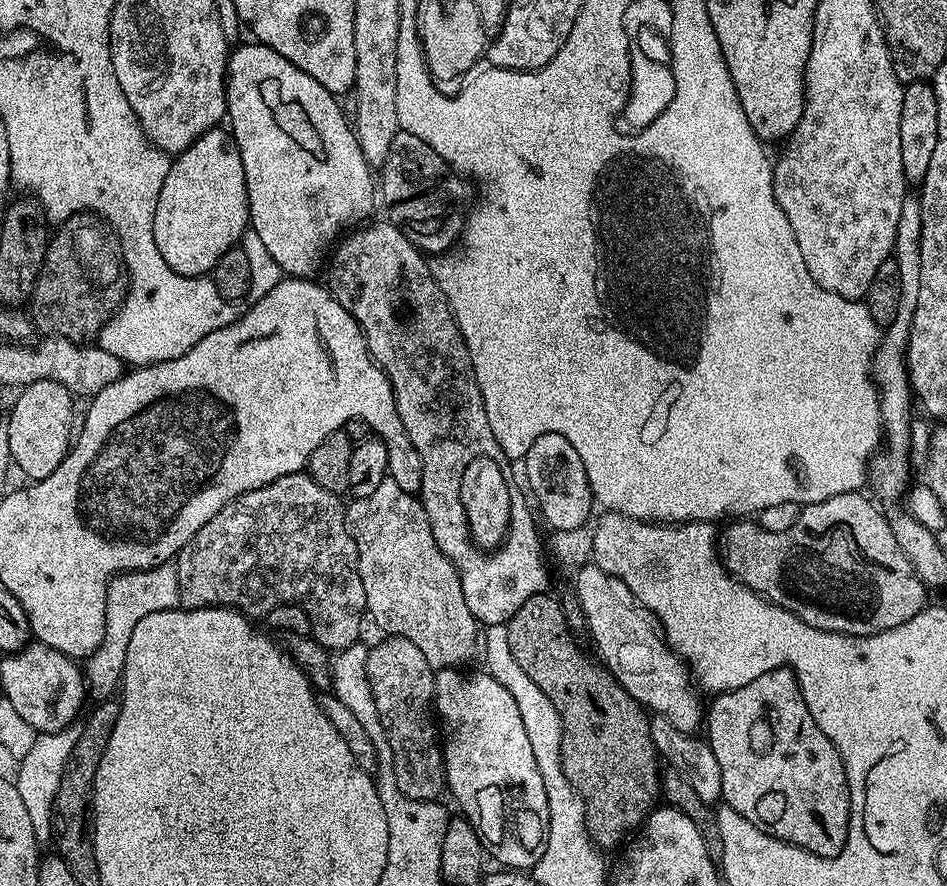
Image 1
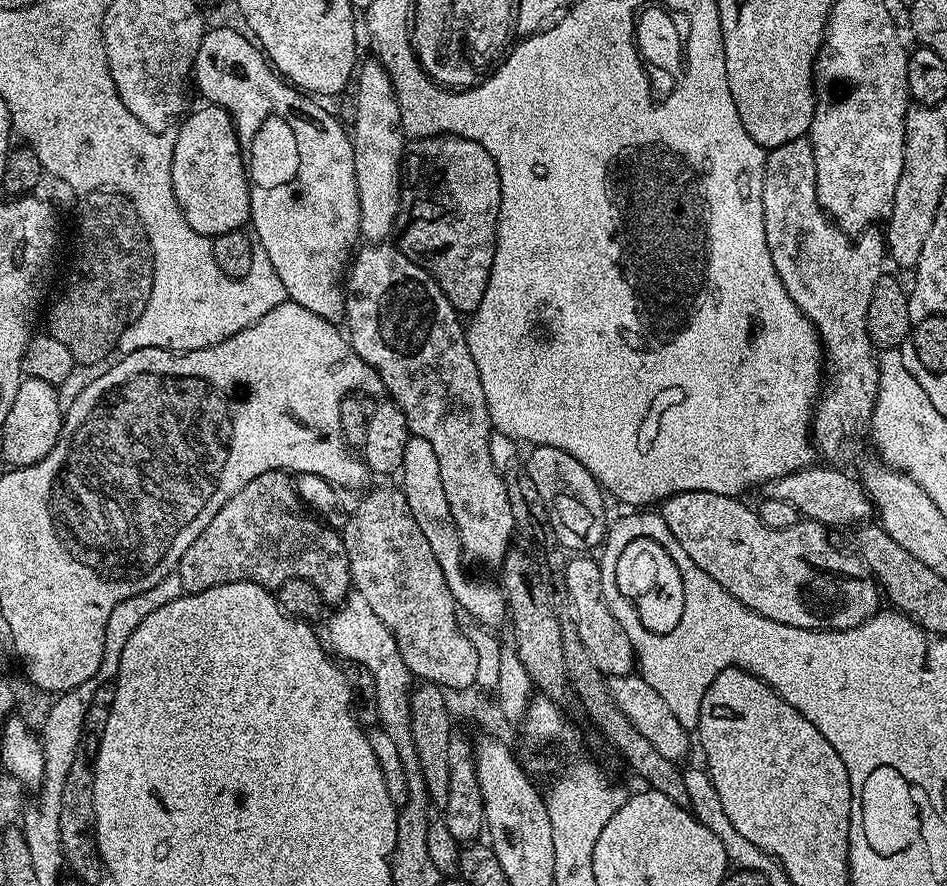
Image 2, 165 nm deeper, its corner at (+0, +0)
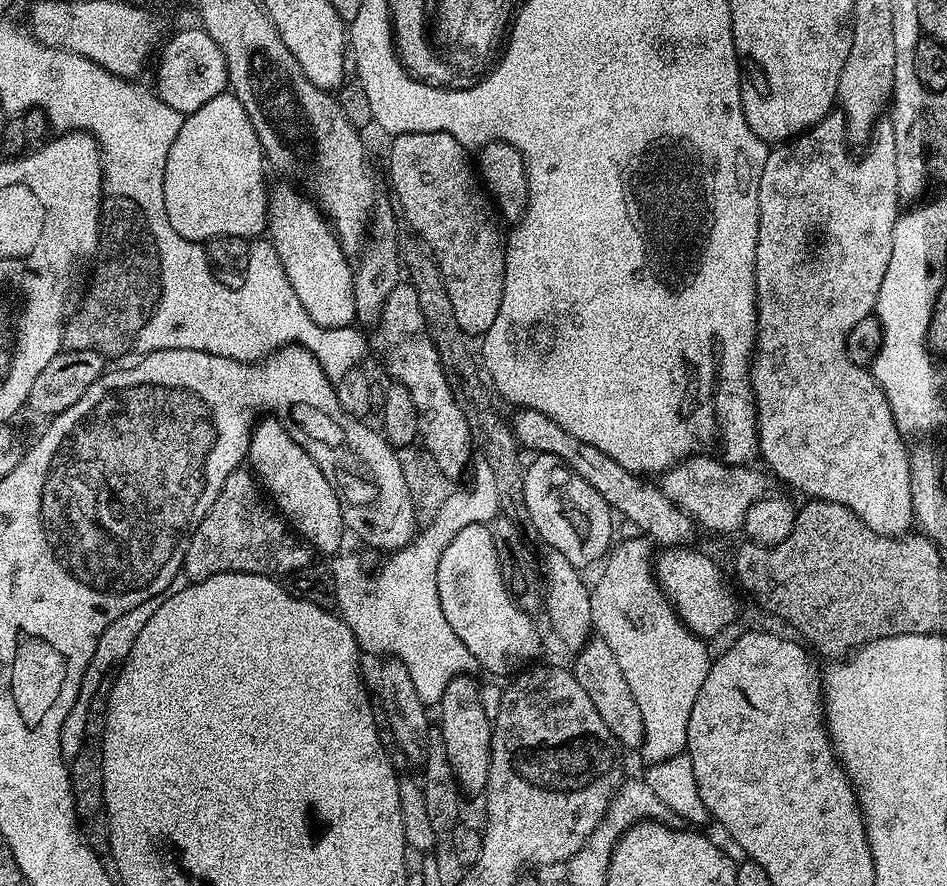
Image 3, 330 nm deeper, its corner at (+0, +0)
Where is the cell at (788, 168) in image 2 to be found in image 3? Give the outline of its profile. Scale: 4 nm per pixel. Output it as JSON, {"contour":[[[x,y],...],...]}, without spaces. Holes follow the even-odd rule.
{"contour":[[[830,114],[825,120],[815,124],[814,127],[808,129],[808,131],[801,132],[799,136],[781,143],[779,146],[773,147],[766,158],[766,166],[760,169],[760,189],[758,190],[758,210],[760,213],[758,214],[758,242],[756,243],[756,346],[752,353],[752,363],[750,365],[752,397],[756,400],[758,452],[761,457],[764,455],[765,462],[769,464],[767,467],[770,469],[771,475],[775,477],[775,479],[777,476],[778,479],[785,480],[788,484],[793,484],[798,491],[805,492],[805,497],[838,502],[842,506],[846,506],[850,509],[858,518],[862,518],[862,522],[866,522],[866,526],[870,526],[875,532],[883,536],[903,536],[911,529],[908,527],[914,524],[914,477],[912,474],[910,448],[909,445],[904,445],[905,437],[902,435],[900,427],[896,424],[896,419],[890,410],[886,394],[880,388],[879,382],[876,381],[871,371],[869,371],[865,365],[856,364],[848,357],[848,335],[850,334],[850,330],[854,330],[854,326],[858,326],[858,322],[862,322],[862,318],[871,316],[876,311],[878,290],[882,290],[882,278],[886,278],[886,266],[890,266],[890,254],[894,250],[894,230],[896,229],[896,221],[902,212],[902,202],[900,199],[900,191],[898,190],[898,150],[894,142],[894,130],[892,129],[891,119],[881,119],[879,123],[873,127],[870,133],[870,139],[866,144],[868,145],[868,149],[866,149],[861,156],[851,156],[851,154],[848,153],[847,143],[849,144],[849,141],[846,139],[845,117],[840,114]]]}

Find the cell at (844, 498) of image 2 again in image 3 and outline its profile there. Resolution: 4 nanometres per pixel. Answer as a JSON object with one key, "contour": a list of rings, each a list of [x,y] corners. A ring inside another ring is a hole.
{"contour":[[[693,454],[659,473],[658,487],[668,498],[688,513],[697,525],[712,532],[737,532],[744,527],[744,515],[754,502],[769,495],[767,471],[759,472],[753,466],[725,464],[723,459]]]}

